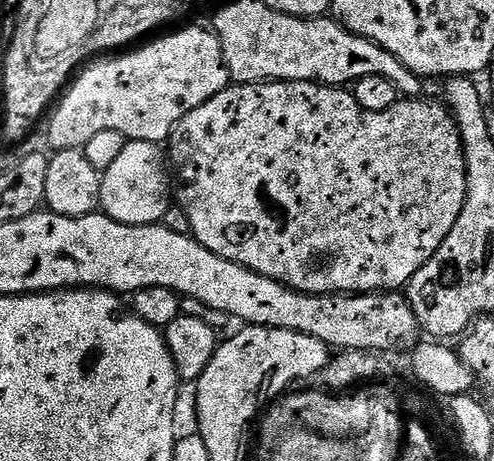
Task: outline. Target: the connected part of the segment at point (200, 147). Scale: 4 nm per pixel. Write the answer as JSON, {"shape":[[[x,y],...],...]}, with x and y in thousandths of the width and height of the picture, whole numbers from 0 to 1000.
{"shape":[[[623,169],[583,178],[480,182],[453,191],[411,221],[411,230],[381,243],[350,278],[338,306],[338,338],[354,375],[354,434],[366,440],[383,475],[381,501],[415,544],[561,607],[597,633],[621,633],[628,642],[670,642],[818,627],[828,605],[874,560],[881,542],[897,534],[905,508],[913,508],[913,490],[921,490],[941,445],[945,412],[941,328],[933,315],[925,265],[899,223],[883,226],[877,217],[860,215],[812,213],[783,239],[745,243],[727,230],[727,221],[719,221],[713,197],[690,187],[666,189],[656,178],[632,182]]]}

